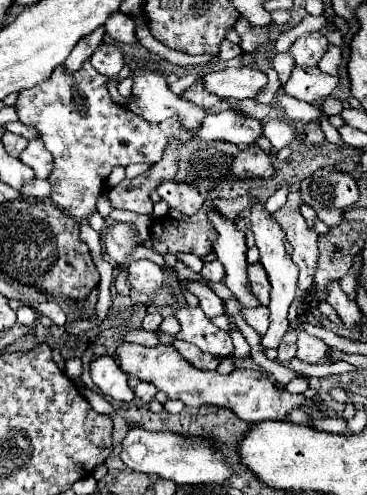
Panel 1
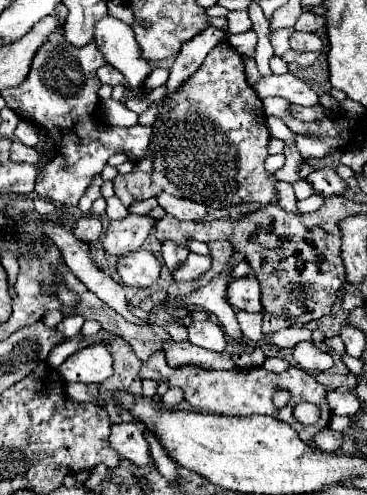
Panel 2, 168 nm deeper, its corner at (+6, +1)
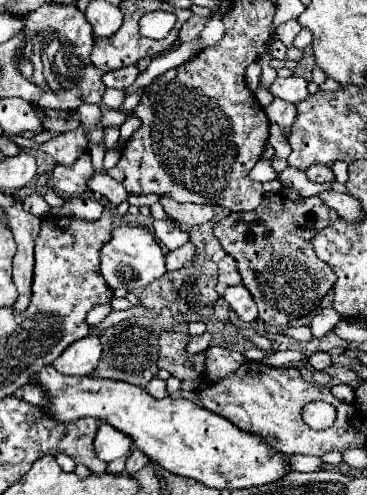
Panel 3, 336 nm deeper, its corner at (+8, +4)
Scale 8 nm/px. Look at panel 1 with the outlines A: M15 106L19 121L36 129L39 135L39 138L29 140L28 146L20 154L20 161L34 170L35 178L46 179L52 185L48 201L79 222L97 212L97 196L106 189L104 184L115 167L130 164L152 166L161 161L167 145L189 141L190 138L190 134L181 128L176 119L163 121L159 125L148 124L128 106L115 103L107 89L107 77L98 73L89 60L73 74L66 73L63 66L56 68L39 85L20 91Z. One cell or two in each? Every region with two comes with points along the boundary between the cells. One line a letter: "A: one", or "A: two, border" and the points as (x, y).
A: two, border (39, 137), (43, 147), (51, 155), (53, 162), (53, 168), (47, 179)

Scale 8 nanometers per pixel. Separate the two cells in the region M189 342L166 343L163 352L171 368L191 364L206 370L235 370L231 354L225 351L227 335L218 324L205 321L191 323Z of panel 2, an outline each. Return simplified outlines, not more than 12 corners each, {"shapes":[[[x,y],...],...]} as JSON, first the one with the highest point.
{"shapes":[[[191,323],[189,341],[212,352],[225,351],[227,335],[218,324]],[[191,342],[166,343],[171,368],[191,364],[235,370],[228,351],[212,352]]]}

